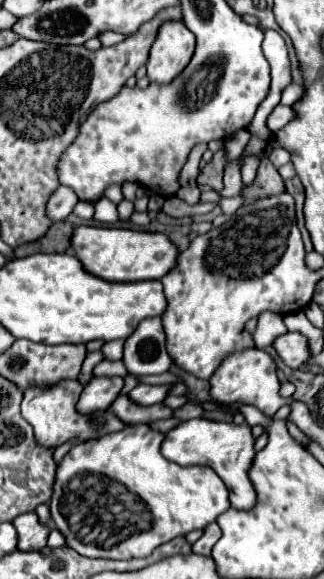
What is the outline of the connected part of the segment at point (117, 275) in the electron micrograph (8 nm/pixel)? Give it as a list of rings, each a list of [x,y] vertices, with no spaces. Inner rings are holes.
[[[76,227],[72,249],[84,269],[106,281],[146,281],[162,279],[178,265],[180,249],[166,233],[148,233],[110,227]]]

